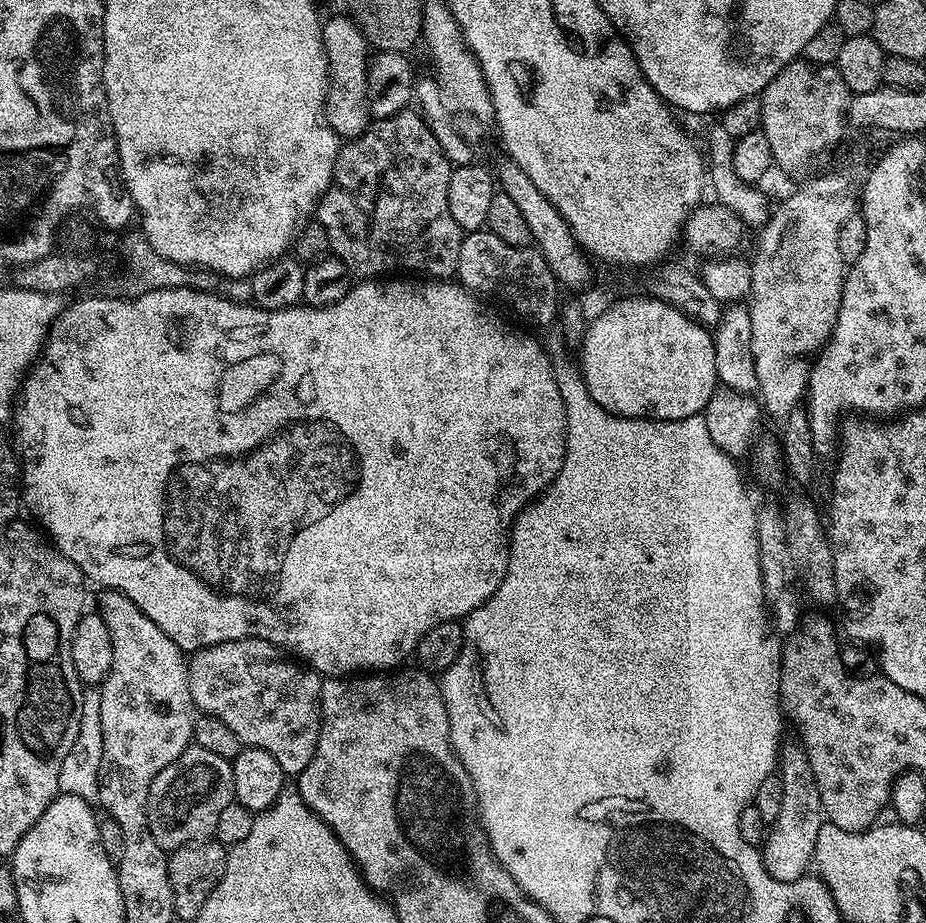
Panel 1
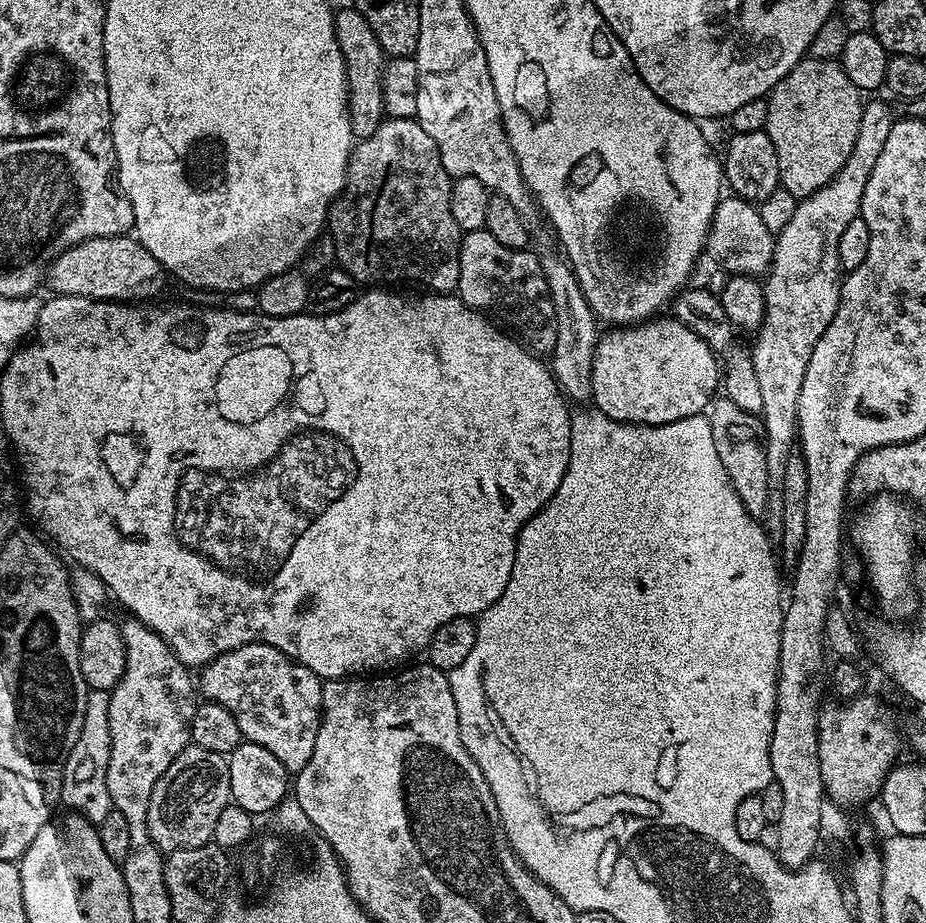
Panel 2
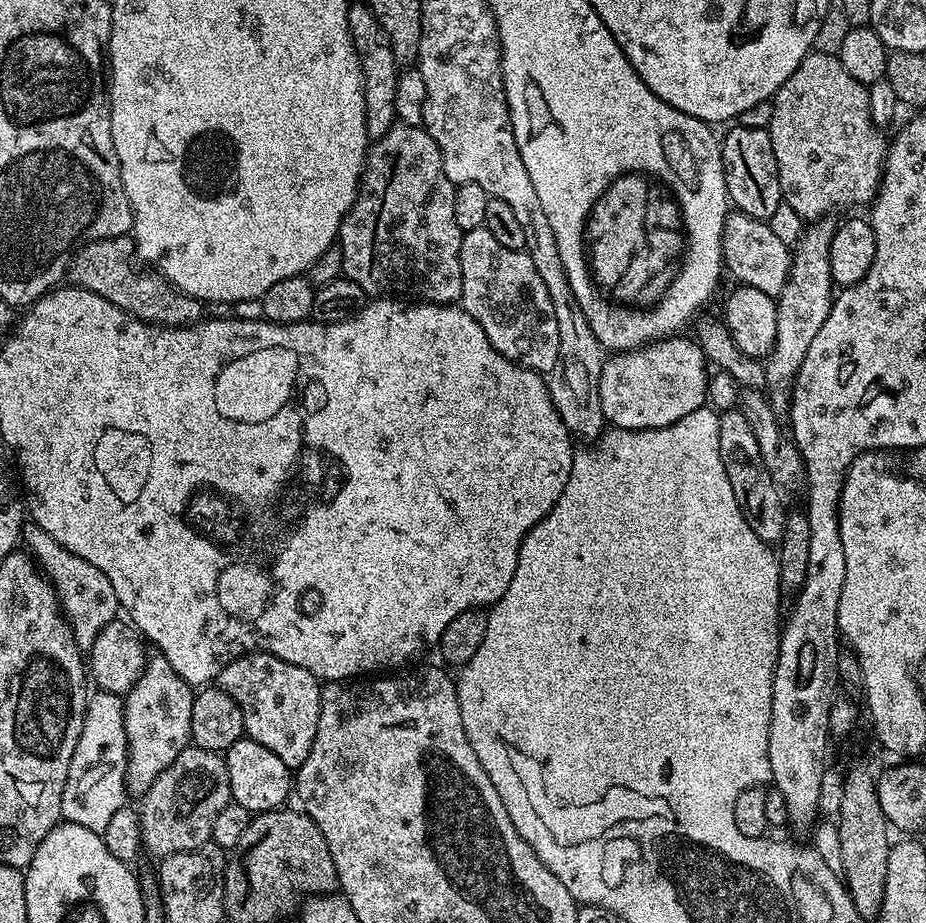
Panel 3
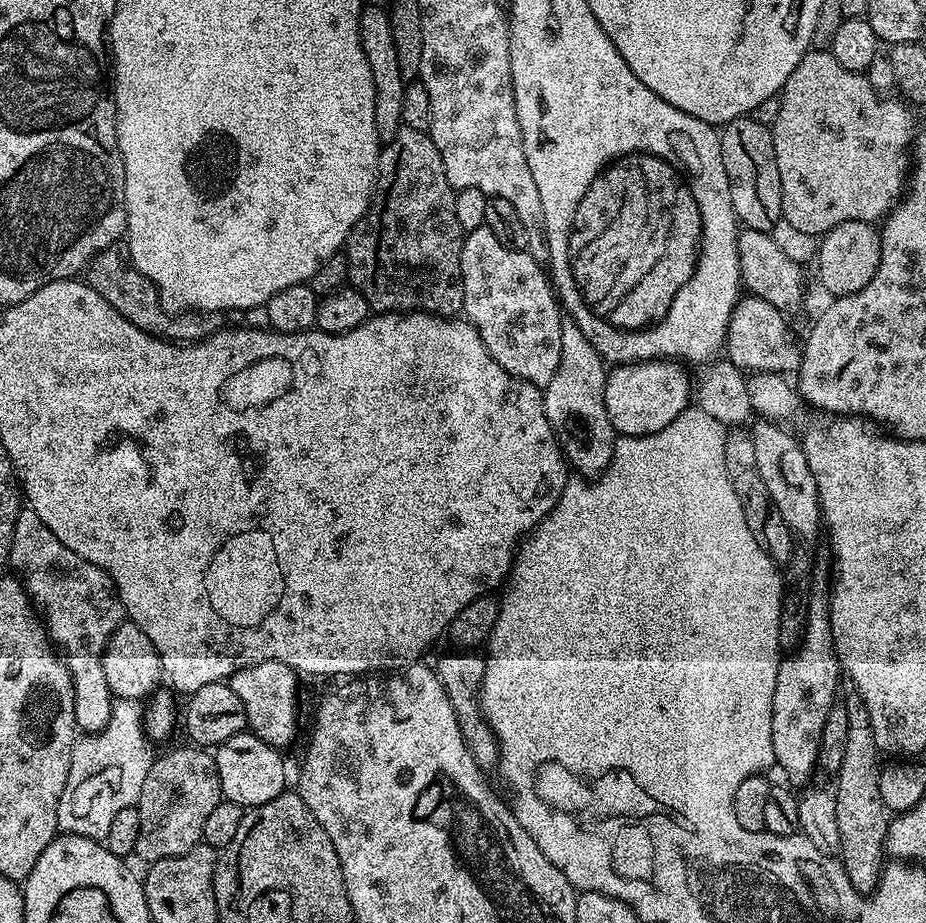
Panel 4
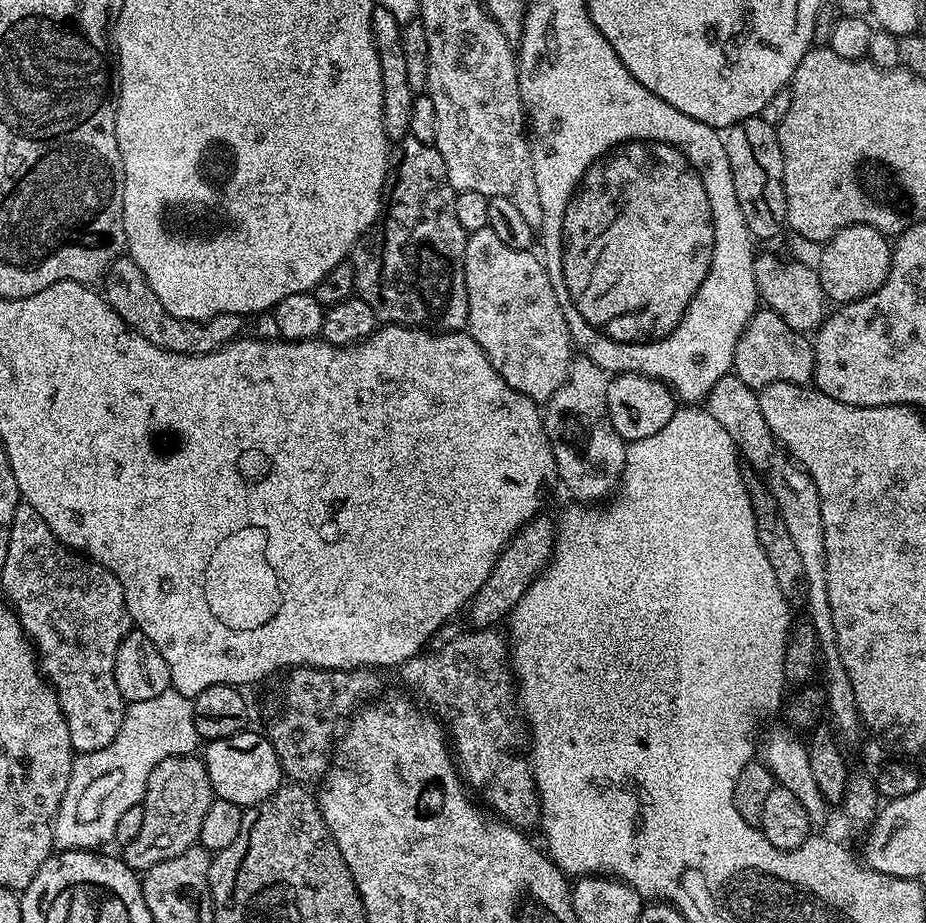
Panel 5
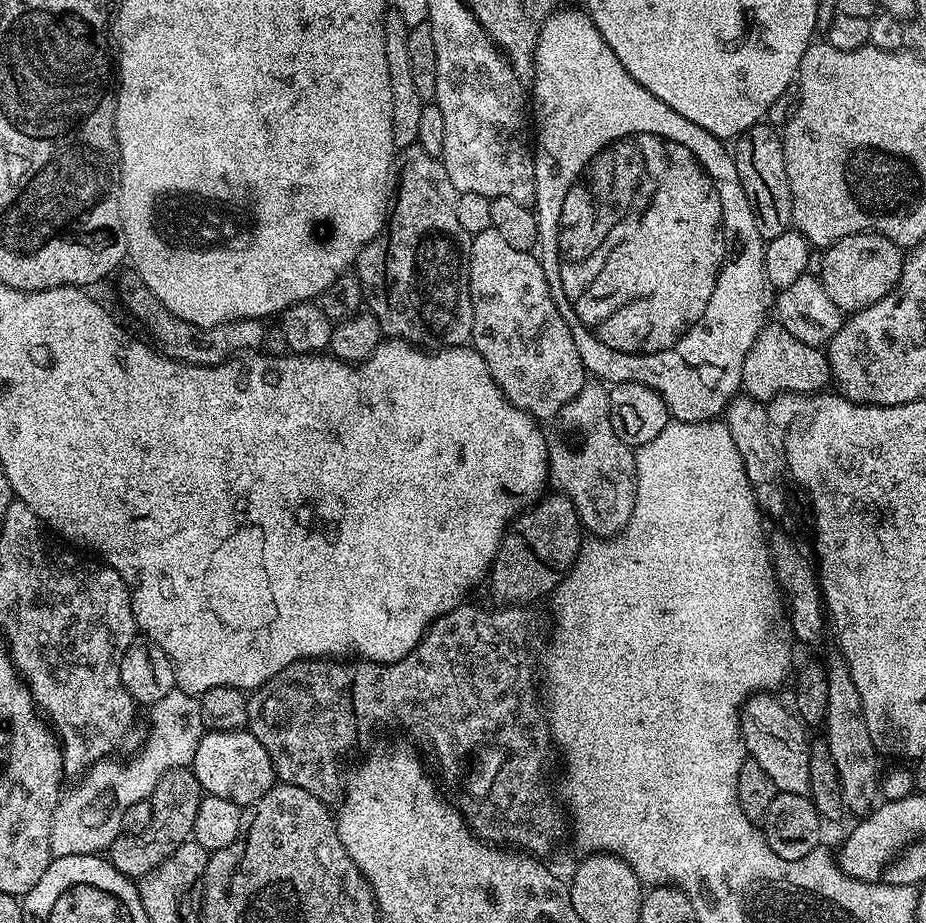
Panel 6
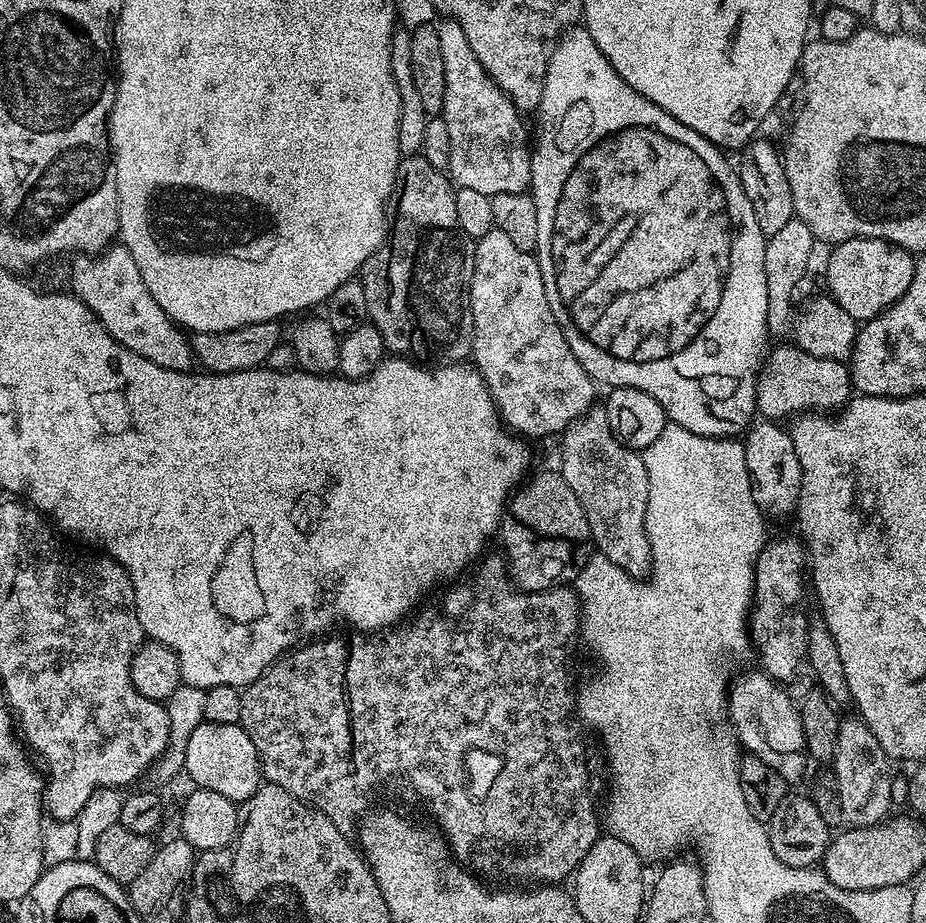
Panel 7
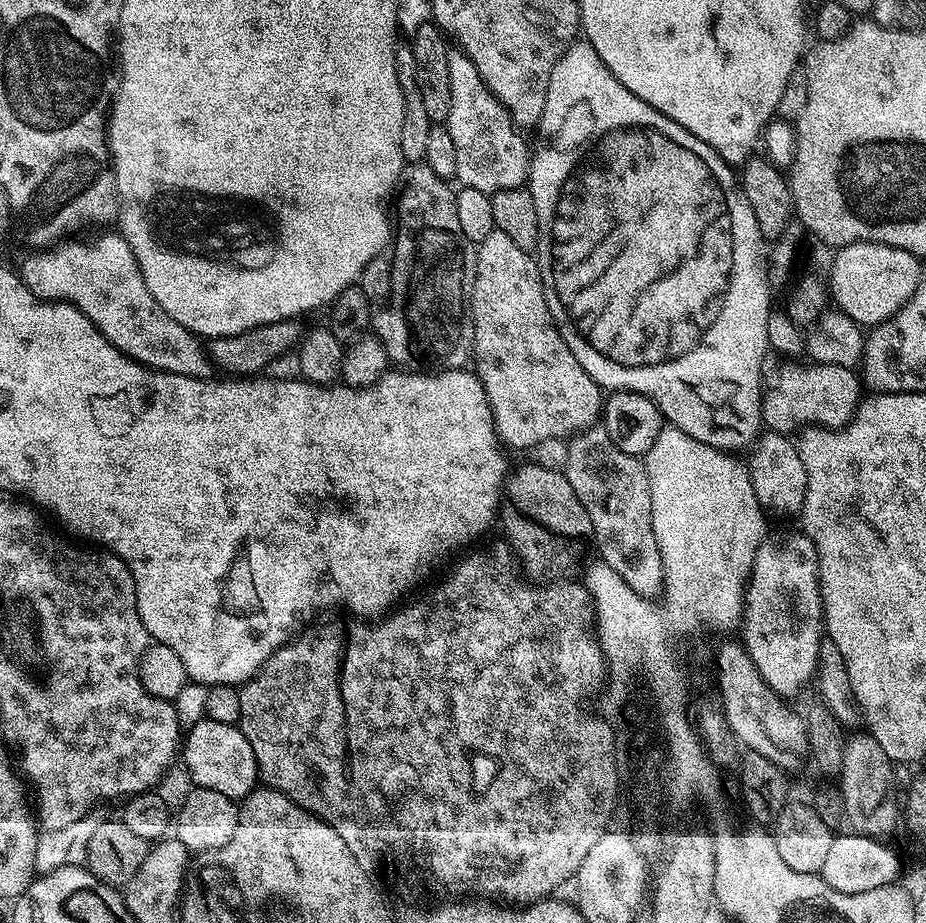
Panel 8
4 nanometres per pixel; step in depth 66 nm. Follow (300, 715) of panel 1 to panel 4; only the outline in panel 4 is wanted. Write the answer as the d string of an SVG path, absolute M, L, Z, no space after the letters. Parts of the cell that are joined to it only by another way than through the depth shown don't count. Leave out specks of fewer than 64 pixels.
M263 660L248 668L239 668L230 678L234 694L246 706L248 728L272 748L285 750L296 740L300 728L300 684L295 668L277 660Z

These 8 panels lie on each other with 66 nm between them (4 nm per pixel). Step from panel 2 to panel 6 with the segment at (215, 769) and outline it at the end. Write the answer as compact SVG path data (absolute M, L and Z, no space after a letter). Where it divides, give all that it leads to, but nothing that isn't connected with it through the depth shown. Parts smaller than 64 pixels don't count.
M188 768L172 769L160 779L150 797L152 802L150 826L141 836L121 834L111 848L107 849L107 859L111 860L112 865L124 876L139 878L154 870L154 866L170 858L170 854L174 854L178 846L192 840L194 818L198 818L201 795L198 778Z

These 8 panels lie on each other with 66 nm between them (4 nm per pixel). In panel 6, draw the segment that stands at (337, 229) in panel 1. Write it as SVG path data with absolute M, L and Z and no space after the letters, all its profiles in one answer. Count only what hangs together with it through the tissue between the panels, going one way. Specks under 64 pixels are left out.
M418 146L403 149L397 155L394 165L394 199L390 204L390 211L386 221L386 227L380 235L375 236L367 246L360 252L354 265L356 277L360 279L360 285L364 291L364 304L367 311L373 312L380 323L381 333L385 337L394 340L405 340L408 344L417 345L425 350L439 350L442 348L459 348L467 345L472 338L472 327L474 326L474 310L472 309L472 299L468 289L468 246L470 237L462 230L462 225L458 223L458 206L456 197L458 193L454 182L450 182L450 174L446 174L446 166L443 159L438 156L426 154Z

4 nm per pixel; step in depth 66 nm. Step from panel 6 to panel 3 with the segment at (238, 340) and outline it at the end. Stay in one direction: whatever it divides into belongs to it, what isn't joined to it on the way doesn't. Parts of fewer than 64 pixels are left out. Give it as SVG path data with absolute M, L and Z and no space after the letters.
M131 235L91 240L73 252L66 276L75 287L85 288L106 298L106 302L118 306L123 312L129 312L135 320L142 320L145 324L183 328L205 319L205 305L201 301L185 296L159 272L144 266L135 268L132 265L135 256L136 242Z

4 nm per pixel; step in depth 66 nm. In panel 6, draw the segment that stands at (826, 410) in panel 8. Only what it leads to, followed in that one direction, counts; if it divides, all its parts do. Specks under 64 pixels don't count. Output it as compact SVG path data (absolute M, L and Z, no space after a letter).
M768 322L761 328L746 362L742 364L742 388L753 400L767 402L785 392L818 392L829 387L832 371L821 349L806 346L790 334L780 322Z

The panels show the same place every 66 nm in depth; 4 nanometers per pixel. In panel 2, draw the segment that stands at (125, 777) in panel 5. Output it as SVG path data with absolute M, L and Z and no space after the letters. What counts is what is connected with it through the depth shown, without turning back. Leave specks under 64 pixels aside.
M102 690L89 691L86 698L86 714L82 718L82 730L74 750L66 758L60 804L77 816L86 817L98 825L106 814L114 811L110 790L106 790L106 768L110 766L110 718L108 717L108 693Z

